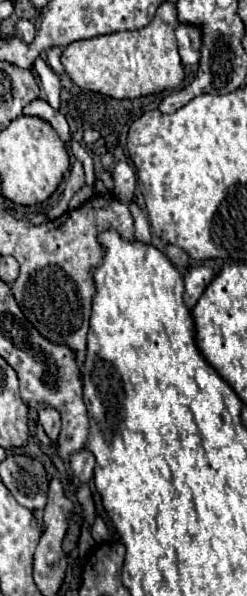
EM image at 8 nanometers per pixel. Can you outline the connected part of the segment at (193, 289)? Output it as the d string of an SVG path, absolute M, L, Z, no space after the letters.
M199 265L199 267L193 267L185 273L185 303L187 307L193 307L199 297L203 295L205 287L213 281L215 277L215 271L211 267L205 267L205 265Z

